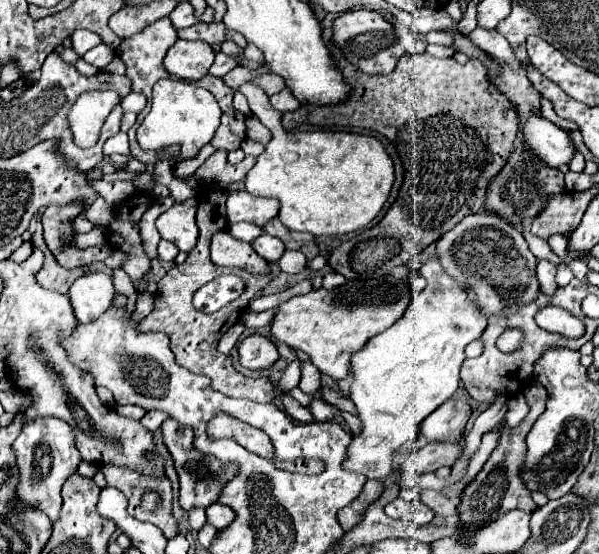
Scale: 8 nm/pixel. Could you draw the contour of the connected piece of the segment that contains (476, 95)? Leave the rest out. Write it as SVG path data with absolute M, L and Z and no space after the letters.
M428 53L404 55L398 61L396 69L388 75L364 75L358 73L346 59L334 57L334 61L340 73L344 75L344 81L354 87L348 101L336 105L320 105L320 107L300 105L296 111L282 113L282 127L290 131L302 123L310 123L318 127L350 125L360 129L374 129L394 143L406 167L406 177L400 189L400 197L388 209L388 213L378 225L342 243L338 249L332 251L328 261L330 267L336 273L344 275L346 279L372 279L372 277L388 275L394 267L406 265L416 253L424 251L428 245L438 241L466 215L484 209L486 193L492 179L504 169L510 155L514 153L514 141L520 129L520 117L512 101L508 101L508 97L502 95L500 89L496 89L486 81L484 65L482 63L476 65L476 61L468 61L466 65L460 65L454 59L436 59Z

